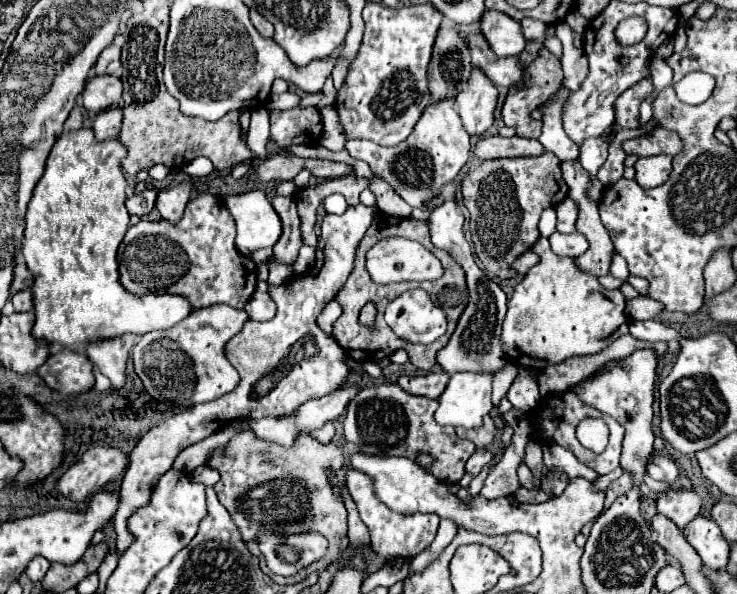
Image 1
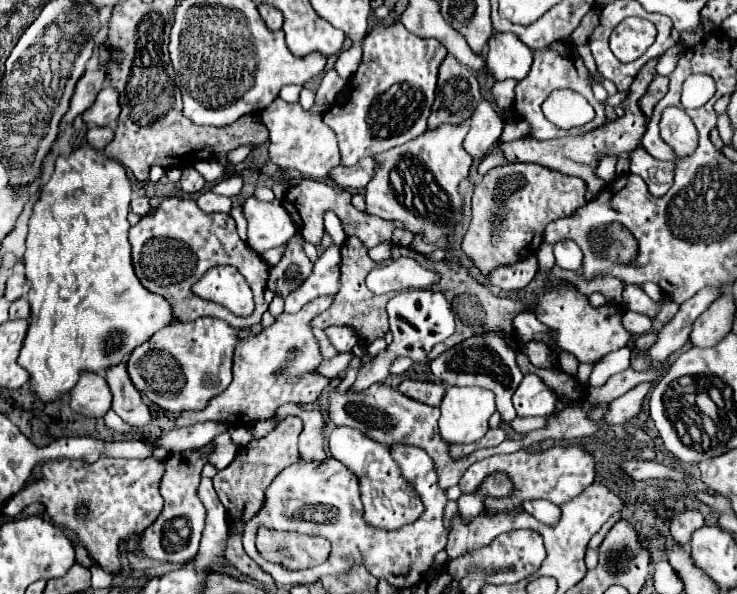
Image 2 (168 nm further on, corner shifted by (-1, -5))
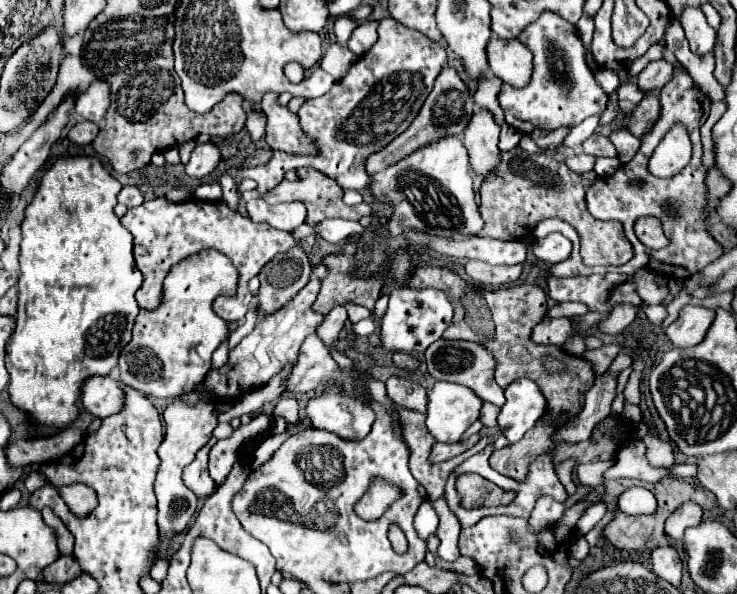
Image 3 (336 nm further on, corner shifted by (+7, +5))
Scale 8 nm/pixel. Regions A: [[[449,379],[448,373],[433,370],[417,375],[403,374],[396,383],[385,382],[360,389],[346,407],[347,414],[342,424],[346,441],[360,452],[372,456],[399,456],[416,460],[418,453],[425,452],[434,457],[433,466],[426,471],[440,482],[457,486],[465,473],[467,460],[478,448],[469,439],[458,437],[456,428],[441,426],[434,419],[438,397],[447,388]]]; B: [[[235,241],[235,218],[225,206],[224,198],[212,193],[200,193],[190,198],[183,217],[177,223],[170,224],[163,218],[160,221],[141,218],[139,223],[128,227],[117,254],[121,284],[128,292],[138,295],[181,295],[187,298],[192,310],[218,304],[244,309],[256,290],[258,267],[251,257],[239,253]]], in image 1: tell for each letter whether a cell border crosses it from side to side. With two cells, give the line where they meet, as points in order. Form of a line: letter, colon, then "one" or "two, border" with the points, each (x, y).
A: two, border (396, 381), (411, 394), (437, 400)
B: one

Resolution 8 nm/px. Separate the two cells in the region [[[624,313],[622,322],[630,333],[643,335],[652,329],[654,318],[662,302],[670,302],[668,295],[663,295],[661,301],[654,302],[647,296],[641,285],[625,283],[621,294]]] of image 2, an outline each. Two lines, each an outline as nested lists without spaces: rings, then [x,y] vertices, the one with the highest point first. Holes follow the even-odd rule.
[[[625,283],[621,294],[621,301],[622,308],[640,312],[654,320],[662,302],[670,302],[671,298],[664,294],[661,301],[654,302],[647,296],[641,285],[636,283]]]
[[[624,308],[622,322],[626,330],[630,331],[633,335],[643,335],[647,333],[652,329],[654,324],[654,320],[650,319],[649,316],[641,314],[640,312],[628,310],[627,308]]]

